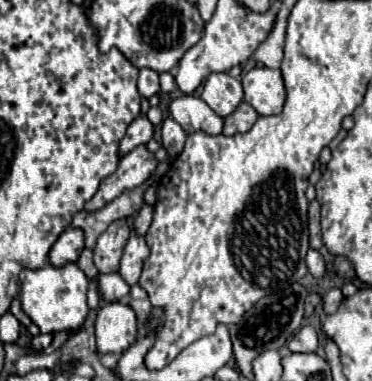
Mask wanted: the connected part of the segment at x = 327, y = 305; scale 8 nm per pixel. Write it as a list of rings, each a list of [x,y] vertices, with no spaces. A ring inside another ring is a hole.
[[[331,289],[325,297],[323,297],[323,309],[325,309],[325,313],[329,315],[329,313],[335,313],[337,311],[337,307],[339,307],[339,303],[341,303],[341,299],[343,299],[343,295],[341,295],[341,289]]]

